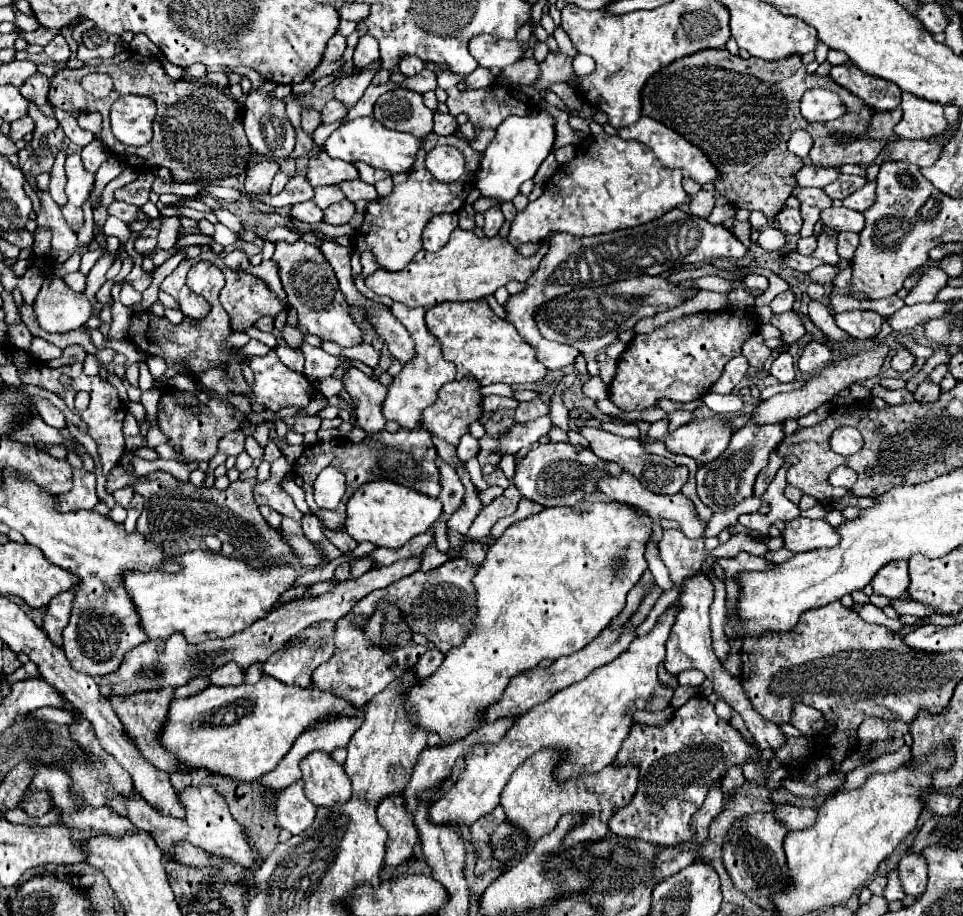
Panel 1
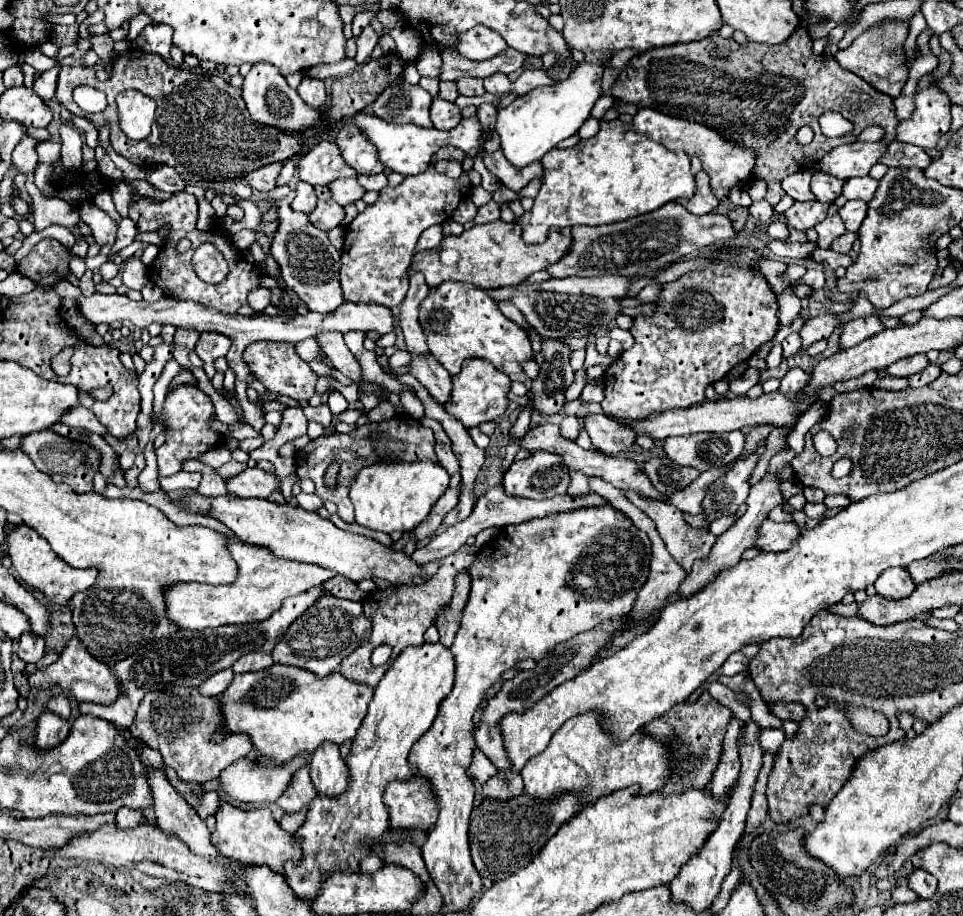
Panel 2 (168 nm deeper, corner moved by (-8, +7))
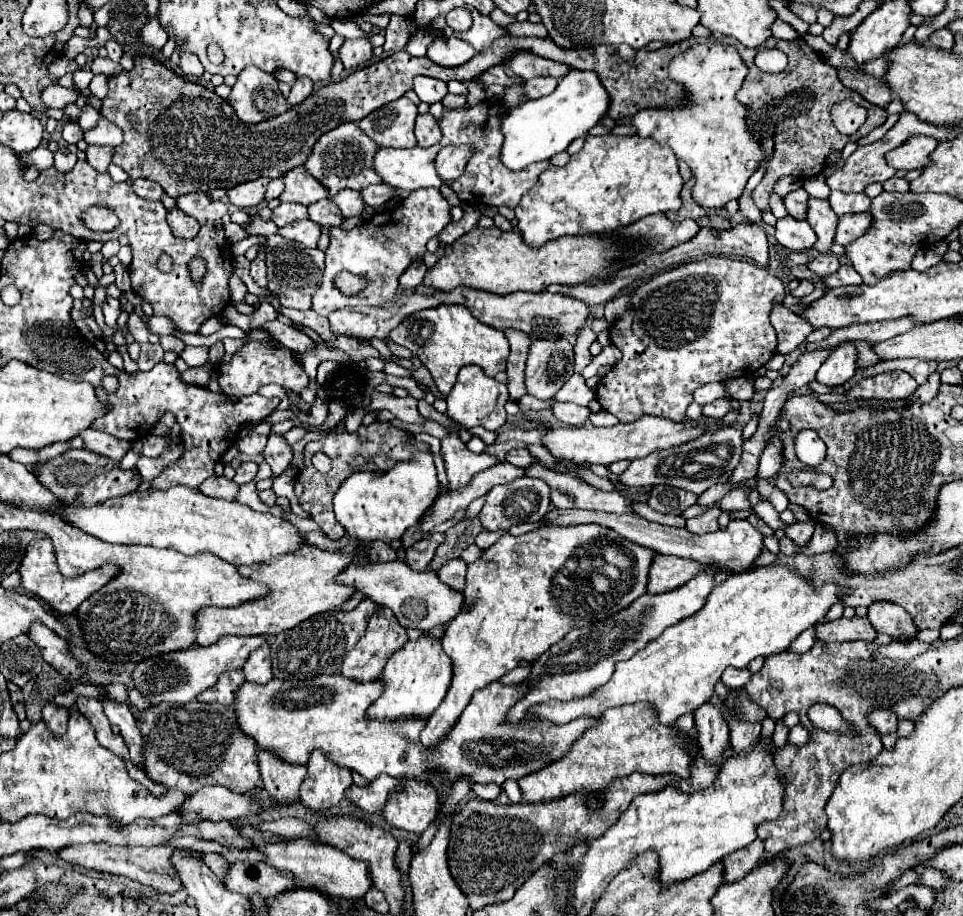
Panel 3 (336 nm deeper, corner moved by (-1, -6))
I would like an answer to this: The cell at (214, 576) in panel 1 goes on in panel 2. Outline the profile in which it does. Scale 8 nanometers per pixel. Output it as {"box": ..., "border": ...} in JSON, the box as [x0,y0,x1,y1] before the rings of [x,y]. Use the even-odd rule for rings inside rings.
{"box":[164,541,336,629],"border":[[[230,541],[228,553],[238,565],[238,577],[228,585],[202,585],[202,583],[172,583],[164,589],[166,617],[178,629],[216,629],[222,625],[240,625],[240,623],[256,623],[268,619],[274,611],[280,609],[282,599],[290,595],[304,593],[312,587],[320,587],[326,579],[336,573],[306,565],[302,561],[292,561],[284,557],[276,557],[270,549],[260,545],[250,545],[242,541]]]}

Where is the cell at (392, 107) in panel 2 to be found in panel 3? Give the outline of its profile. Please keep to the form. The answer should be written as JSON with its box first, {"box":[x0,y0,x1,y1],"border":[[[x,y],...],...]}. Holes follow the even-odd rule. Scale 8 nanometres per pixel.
{"box":[359,98,417,148],"border":[[[399,98],[359,122],[359,128],[379,146],[413,148],[415,146],[415,116],[417,106],[409,98]]]}

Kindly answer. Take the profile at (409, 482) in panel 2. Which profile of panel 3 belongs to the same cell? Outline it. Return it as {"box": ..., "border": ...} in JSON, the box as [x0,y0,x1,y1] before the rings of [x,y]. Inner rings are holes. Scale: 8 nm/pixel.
{"box":[335,452,439,542],"border":[[[417,452],[407,462],[397,462],[387,472],[355,472],[351,474],[335,494],[337,522],[347,530],[347,536],[359,542],[383,540],[393,542],[403,532],[417,524],[425,510],[433,504],[439,490],[433,452]]]}

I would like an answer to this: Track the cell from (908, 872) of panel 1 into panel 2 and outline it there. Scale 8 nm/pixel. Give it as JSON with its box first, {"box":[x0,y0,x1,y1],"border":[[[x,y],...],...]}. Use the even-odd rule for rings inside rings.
{"box":[908,869,938,899],"border":[[[914,869],[912,875],[908,877],[908,887],[910,887],[912,891],[916,891],[920,899],[930,899],[930,897],[936,893],[938,881],[936,881],[936,877],[930,875],[928,871],[924,871],[924,869]]]}

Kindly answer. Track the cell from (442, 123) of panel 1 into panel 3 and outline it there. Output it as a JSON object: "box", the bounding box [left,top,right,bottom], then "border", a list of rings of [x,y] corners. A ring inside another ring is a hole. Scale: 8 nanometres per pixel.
{"box":[415,114,441,148],"border":[[[419,114],[415,120],[415,138],[417,146],[429,148],[441,140],[441,128],[431,114]]]}

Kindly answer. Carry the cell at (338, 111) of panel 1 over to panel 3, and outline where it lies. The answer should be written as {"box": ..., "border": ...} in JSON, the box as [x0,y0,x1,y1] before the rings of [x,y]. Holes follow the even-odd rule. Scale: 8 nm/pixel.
{"box":[227,66,287,124],"border":[[[247,66],[237,76],[237,82],[227,100],[239,120],[247,124],[263,122],[287,110],[287,100],[277,88],[277,80],[255,66]]]}

